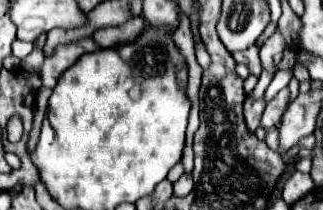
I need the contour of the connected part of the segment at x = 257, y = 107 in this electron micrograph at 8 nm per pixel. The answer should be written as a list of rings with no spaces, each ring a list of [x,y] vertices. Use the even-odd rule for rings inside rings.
[[[247,95],[247,99],[245,99],[245,123],[247,123],[247,127],[249,127],[251,133],[259,127],[263,109],[265,109],[265,97],[253,99],[251,95]]]

